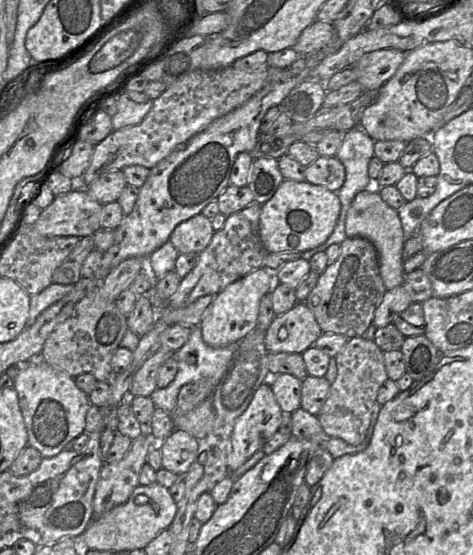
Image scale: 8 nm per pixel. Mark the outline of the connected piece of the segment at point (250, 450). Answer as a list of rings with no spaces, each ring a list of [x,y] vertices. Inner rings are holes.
[[[263,383],[235,422],[227,456],[229,474],[261,450],[278,431],[282,412],[270,384]]]

